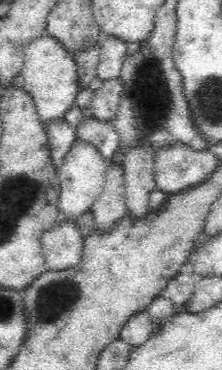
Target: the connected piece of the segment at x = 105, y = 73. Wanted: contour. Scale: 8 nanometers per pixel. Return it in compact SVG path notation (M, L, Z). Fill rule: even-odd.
M104 34L98 46L98 61L96 64L96 77L107 81L116 79L123 66L127 49L125 41L112 34Z

